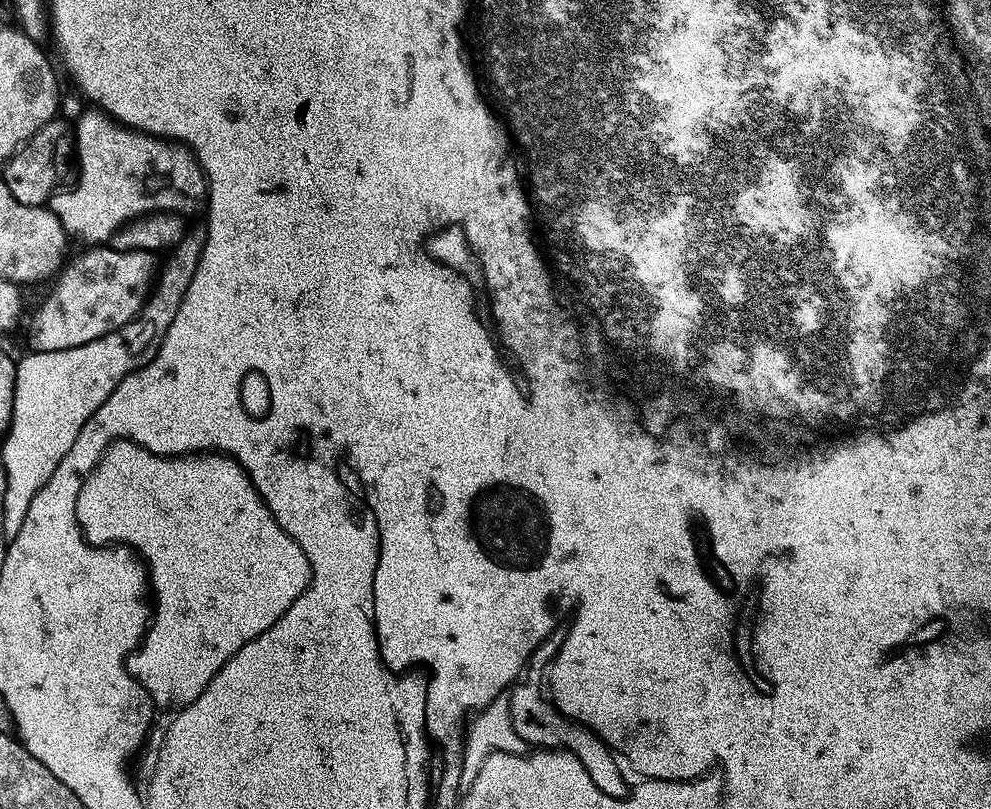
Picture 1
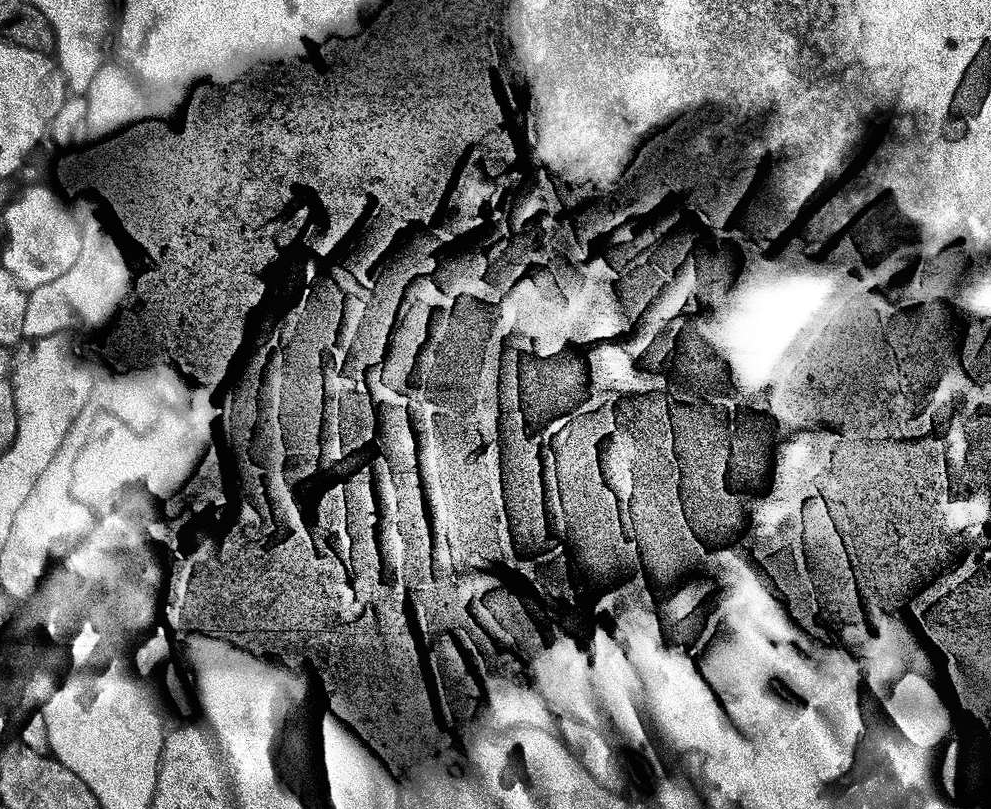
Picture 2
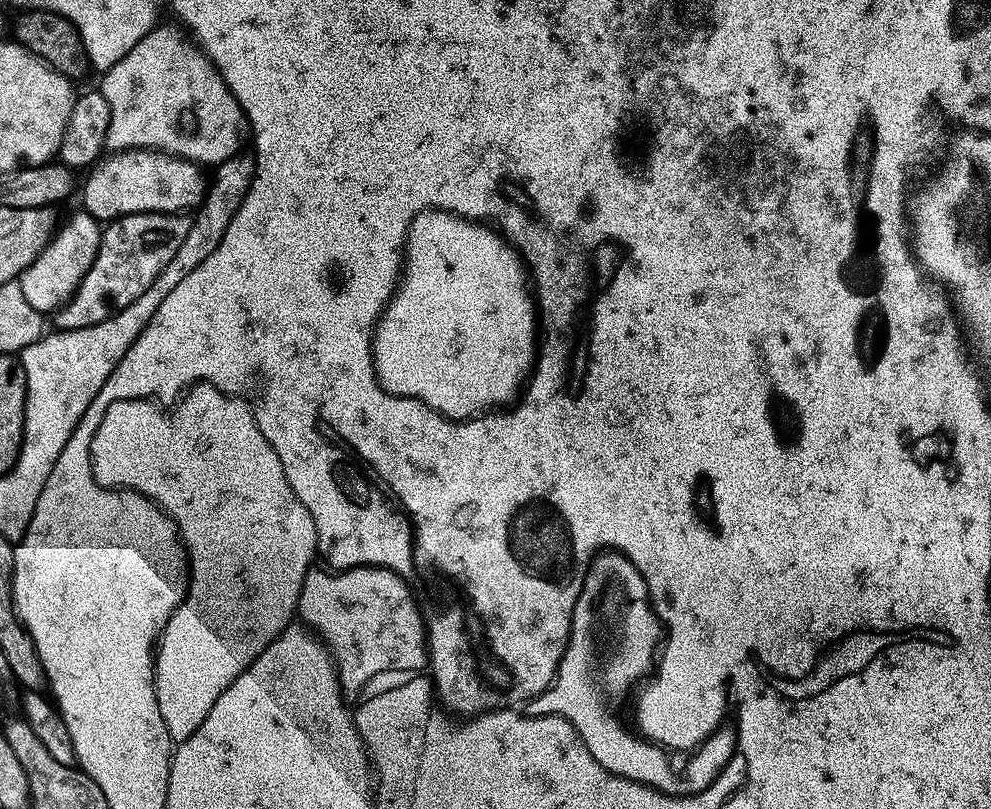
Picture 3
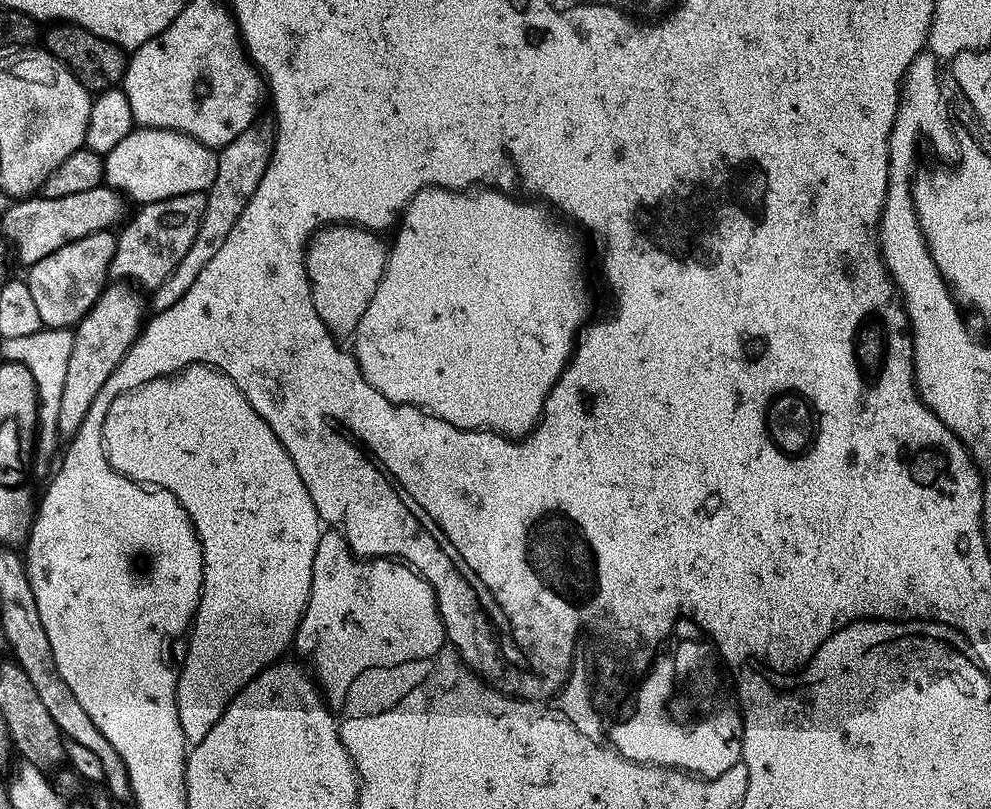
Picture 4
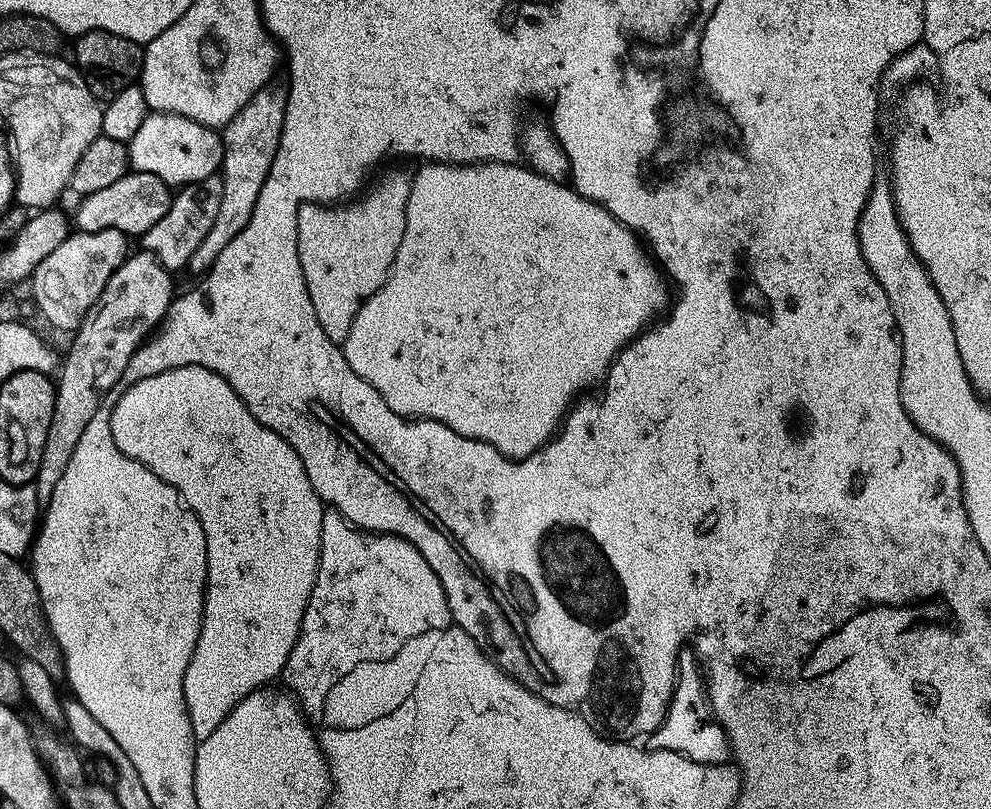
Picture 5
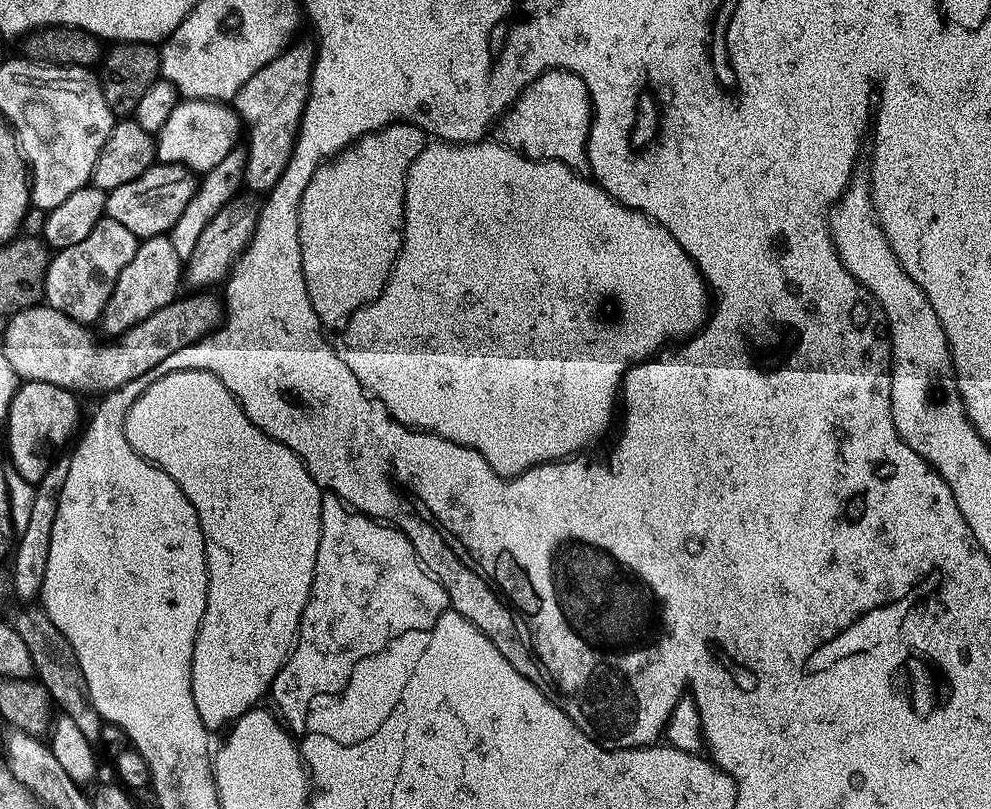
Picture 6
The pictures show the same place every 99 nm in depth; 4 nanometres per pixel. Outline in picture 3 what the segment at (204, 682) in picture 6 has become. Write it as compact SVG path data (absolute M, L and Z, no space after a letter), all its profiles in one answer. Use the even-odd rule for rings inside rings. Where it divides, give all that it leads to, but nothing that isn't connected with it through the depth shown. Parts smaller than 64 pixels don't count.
M200 381L193 385L182 397L182 402L170 413L156 405L148 398L118 399L109 401L105 405L102 425L95 431L95 472L100 480L112 487L121 490L136 491L159 499L166 507L167 513L178 522L180 539L184 541L184 550L188 554L188 591L183 593L181 602L168 619L168 624L160 633L158 647L154 652L154 679L156 682L156 697L158 710L162 710L162 722L168 731L168 737L174 742L190 738L202 722L206 722L206 714L210 714L210 706L222 698L222 690L226 690L238 678L238 674L245 672L284 632L285 628L293 623L300 607L302 582L306 582L308 569L313 567L312 555L317 555L316 527L314 518L310 518L310 510L298 502L294 490L290 490L290 482L286 482L286 470L282 470L282 462L278 462L278 454L266 442L262 430L258 430L258 422L251 405L239 395L228 393L217 388L211 381Z

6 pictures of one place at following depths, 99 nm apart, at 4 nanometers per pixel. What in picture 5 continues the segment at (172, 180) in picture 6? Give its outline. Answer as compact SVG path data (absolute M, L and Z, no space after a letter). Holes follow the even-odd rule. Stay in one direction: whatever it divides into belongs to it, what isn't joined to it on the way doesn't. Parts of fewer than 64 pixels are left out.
M129 170L118 182L83 197L76 208L74 224L81 232L113 228L129 238L140 238L146 230L150 230L150 226L154 226L154 222L158 222L158 218L162 218L162 214L166 214L166 210L170 210L173 195L173 189L162 178Z

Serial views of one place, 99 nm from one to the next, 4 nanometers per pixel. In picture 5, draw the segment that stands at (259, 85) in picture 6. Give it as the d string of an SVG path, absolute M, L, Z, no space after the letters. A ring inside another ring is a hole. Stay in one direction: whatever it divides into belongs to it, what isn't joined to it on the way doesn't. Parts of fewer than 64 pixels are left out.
M269 86L263 88L250 100L243 111L229 123L222 132L224 142L224 162L222 179L224 181L223 196L218 206L218 218L214 218L214 226L210 226L210 234L202 238L202 246L194 250L188 260L187 271L203 274L230 246L246 222L254 214L254 206L258 202L258 194L262 194L262 182L266 182L266 174L270 174L270 166L278 154L278 146L284 129L284 119L288 109L288 94L283 87Z

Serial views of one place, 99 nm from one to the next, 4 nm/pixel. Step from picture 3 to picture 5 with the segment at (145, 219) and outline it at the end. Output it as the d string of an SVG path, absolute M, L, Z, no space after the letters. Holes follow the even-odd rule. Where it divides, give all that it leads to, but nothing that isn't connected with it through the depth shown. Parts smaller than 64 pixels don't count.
M219 175L199 180L193 184L185 184L172 197L170 210L150 226L142 237L143 251L158 257L161 266L169 270L187 269L188 260L202 246L202 238L210 234L210 226L214 226L214 218L218 218L218 206L223 196L224 181Z

